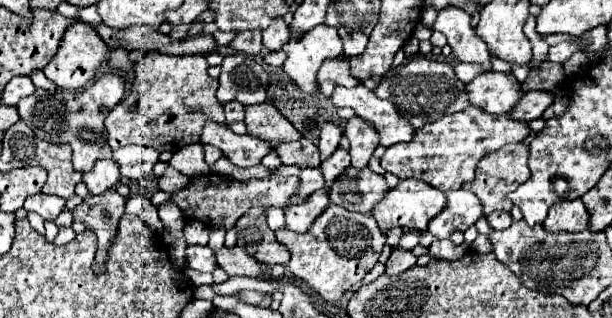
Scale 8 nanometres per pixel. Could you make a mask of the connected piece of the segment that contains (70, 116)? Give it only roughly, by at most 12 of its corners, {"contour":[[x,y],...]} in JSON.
{"contour":[[124,78],[88,88],[42,90],[16,108],[38,138],[70,144],[74,170],[112,158],[104,120]]}

